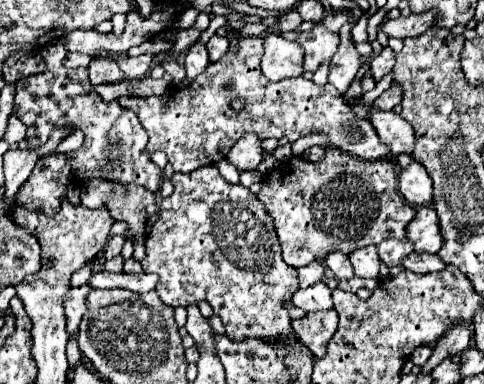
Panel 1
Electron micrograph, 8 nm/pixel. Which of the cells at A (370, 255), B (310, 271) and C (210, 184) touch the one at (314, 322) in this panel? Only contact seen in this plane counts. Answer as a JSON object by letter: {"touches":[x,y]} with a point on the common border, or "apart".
{"A":"apart","B":"apart","C":{"touches":[296,335]}}

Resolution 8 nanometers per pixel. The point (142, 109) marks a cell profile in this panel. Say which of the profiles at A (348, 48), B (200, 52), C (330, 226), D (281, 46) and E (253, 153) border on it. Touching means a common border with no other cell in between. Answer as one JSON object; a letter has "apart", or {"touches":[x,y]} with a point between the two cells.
{"A":{"touches":[335,88]},"B":{"touches":[201,73]},"C":{"touches":[355,154]},"D":{"touches":[263,72]},"E":{"touches":[241,137]}}

